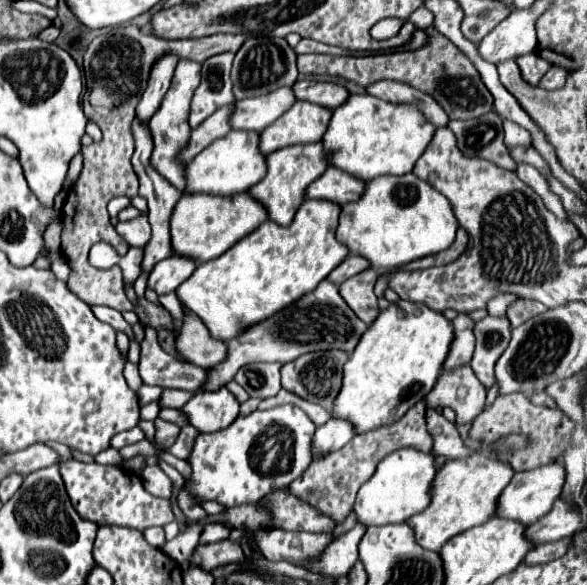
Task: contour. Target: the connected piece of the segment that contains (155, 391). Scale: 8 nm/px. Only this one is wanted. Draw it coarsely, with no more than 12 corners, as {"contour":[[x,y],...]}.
{"contour":[[142,386],[138,390],[140,406],[158,400],[162,386]]}

